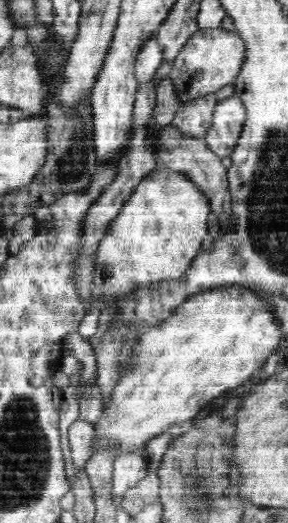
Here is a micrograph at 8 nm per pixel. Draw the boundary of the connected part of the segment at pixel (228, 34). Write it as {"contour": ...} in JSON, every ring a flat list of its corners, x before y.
{"contour":[[199,28,197,33,183,46,177,59,173,62,169,78,173,84,173,96,178,103,176,112,181,108,193,106,201,98,209,98,215,92,221,90,224,86,233,85,236,77,239,75,241,66,244,62,244,45,236,31,227,31,223,28]]}

